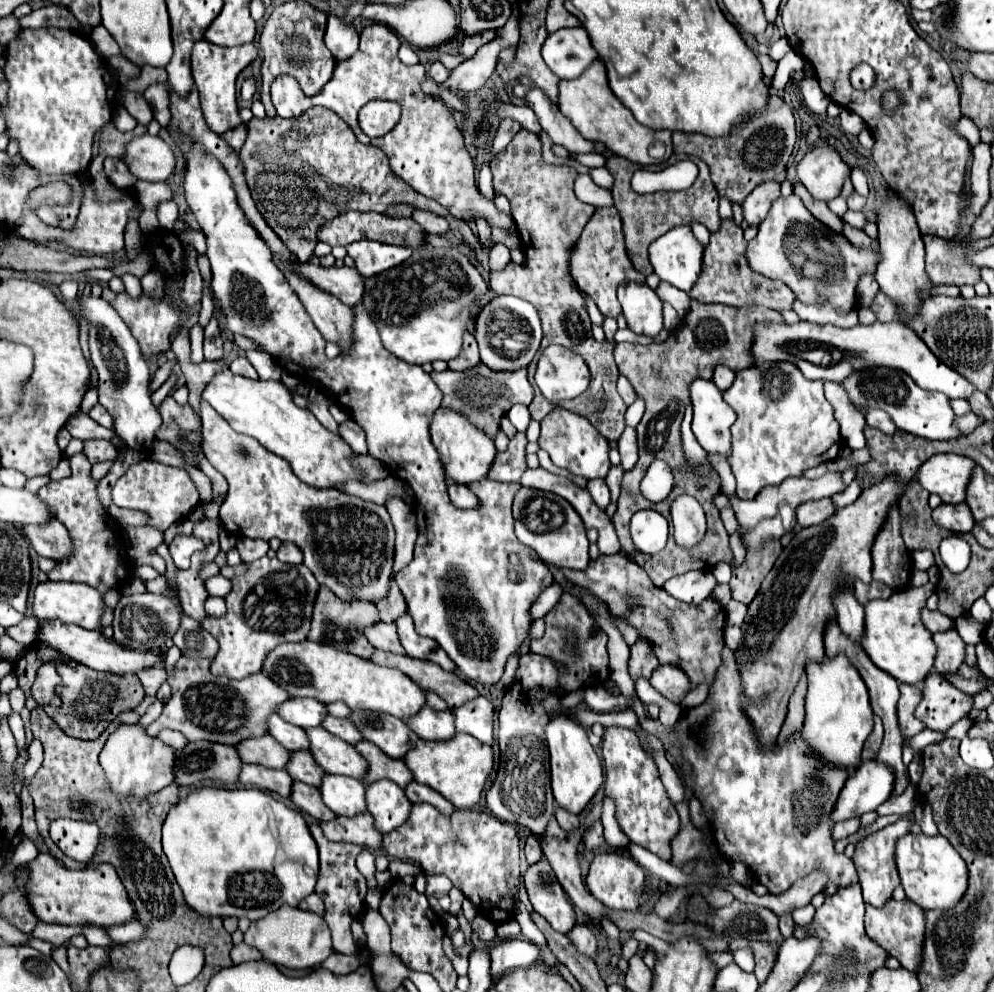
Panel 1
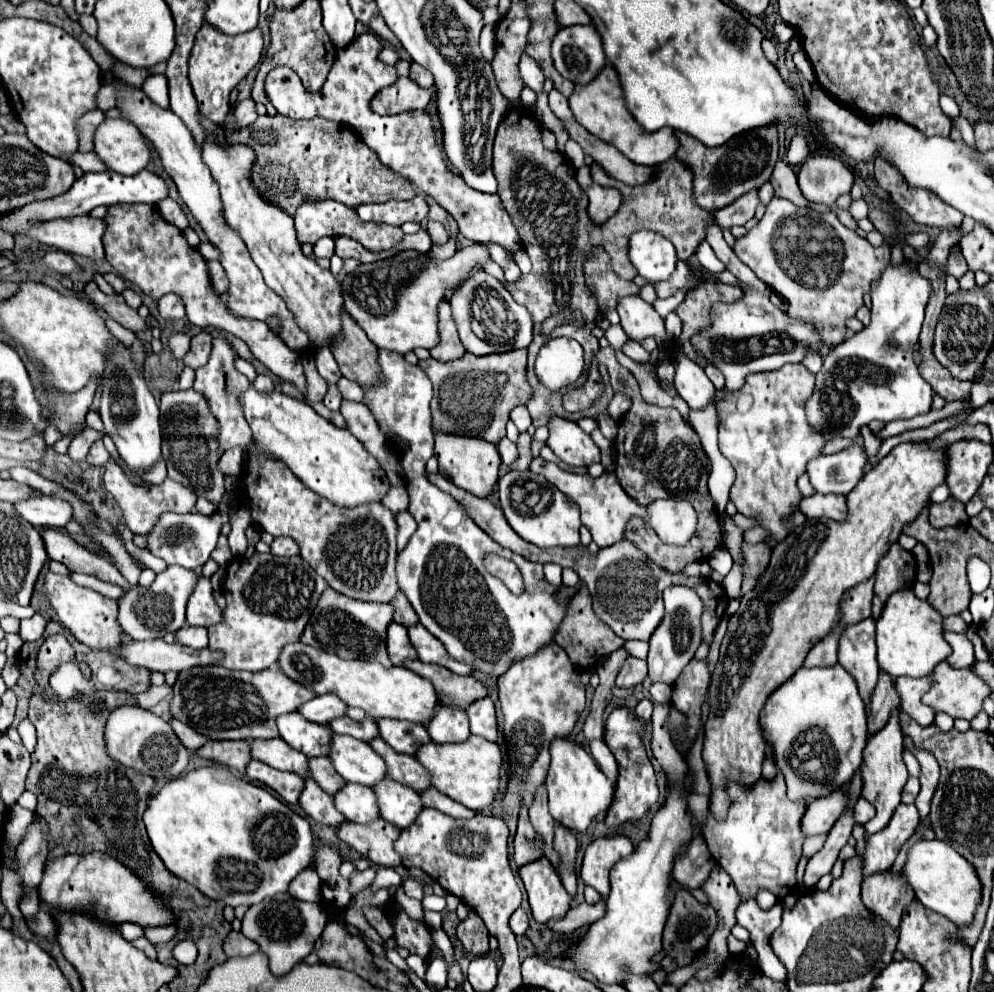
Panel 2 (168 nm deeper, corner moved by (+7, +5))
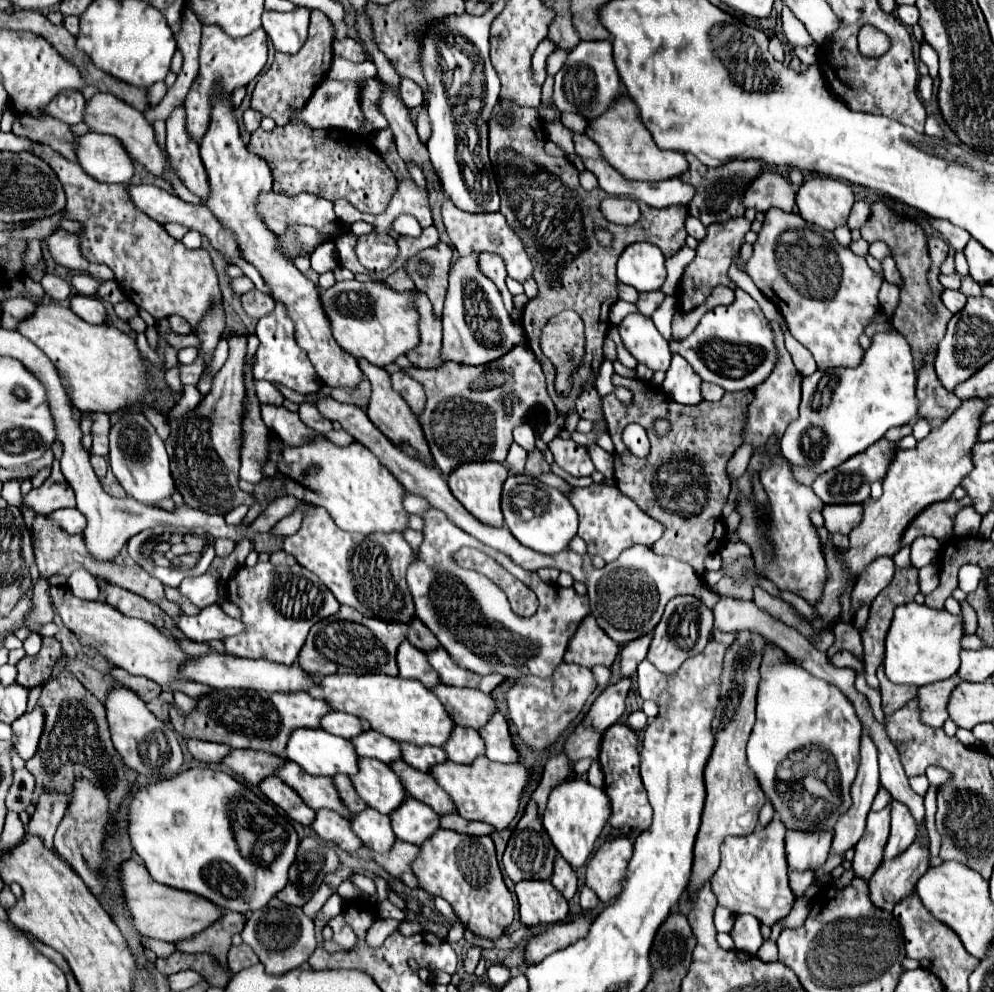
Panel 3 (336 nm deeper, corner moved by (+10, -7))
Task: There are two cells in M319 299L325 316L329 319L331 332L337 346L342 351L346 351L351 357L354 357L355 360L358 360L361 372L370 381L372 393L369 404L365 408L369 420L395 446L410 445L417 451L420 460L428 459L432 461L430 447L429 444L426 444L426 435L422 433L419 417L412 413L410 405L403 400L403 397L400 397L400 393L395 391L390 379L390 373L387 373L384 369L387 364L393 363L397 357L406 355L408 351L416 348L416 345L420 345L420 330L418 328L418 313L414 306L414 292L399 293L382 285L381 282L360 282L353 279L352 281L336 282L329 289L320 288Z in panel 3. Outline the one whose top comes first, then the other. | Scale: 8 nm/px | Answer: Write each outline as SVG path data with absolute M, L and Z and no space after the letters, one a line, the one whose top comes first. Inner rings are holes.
M336 282L329 289L319 289L321 307L337 346L355 360L365 359L369 364L384 368L400 355L420 345L418 313L414 306L414 292L392 291L381 282Z
M365 359L358 360L358 365L361 372L364 373L364 377L370 381L372 387L369 404L365 408L369 420L373 422L373 425L376 425L377 429L380 429L381 433L389 438L389 441L393 442L395 446L410 445L417 451L420 460L428 459L432 461L430 447L429 444L426 444L426 435L422 433L419 417L412 413L410 405L403 400L403 397L400 397L400 393L395 391L390 379L390 373L387 373L384 368L369 364L369 361Z

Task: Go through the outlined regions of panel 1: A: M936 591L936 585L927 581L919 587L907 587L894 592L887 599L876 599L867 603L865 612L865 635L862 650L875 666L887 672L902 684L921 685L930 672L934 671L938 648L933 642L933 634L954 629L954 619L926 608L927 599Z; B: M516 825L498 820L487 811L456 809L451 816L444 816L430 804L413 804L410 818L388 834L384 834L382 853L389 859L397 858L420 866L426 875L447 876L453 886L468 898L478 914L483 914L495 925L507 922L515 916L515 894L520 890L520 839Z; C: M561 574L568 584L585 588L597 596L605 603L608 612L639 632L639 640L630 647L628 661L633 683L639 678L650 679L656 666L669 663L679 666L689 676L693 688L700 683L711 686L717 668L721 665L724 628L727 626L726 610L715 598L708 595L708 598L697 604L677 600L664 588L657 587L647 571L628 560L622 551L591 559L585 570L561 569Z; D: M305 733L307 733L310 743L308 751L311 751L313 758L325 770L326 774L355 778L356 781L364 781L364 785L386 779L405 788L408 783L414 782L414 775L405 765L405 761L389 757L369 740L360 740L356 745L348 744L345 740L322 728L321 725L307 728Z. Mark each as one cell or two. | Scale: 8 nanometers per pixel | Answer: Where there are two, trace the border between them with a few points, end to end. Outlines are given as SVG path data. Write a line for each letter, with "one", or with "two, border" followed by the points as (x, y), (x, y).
A: two, border (925, 608), (921, 611), (921, 620), (933, 633)
B: one
C: two, border (640, 638), (642, 637), (650, 645), (654, 655), (660, 662)
D: two, border (355, 745), (354, 747), (367, 762), (368, 769), (364, 780)

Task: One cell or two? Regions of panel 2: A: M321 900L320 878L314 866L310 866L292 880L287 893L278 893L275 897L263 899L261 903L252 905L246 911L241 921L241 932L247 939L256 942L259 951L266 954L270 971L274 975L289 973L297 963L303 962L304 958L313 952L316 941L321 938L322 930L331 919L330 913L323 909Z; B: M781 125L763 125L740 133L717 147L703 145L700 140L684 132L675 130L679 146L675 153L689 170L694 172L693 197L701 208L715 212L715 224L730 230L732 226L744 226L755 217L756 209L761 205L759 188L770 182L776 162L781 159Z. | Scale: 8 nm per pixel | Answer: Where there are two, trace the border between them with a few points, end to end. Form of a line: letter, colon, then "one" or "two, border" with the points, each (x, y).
A: two, border (287, 893), (298, 900), (320, 902)
B: two, border (758, 188), (744, 193), (731, 203), (714, 211)

